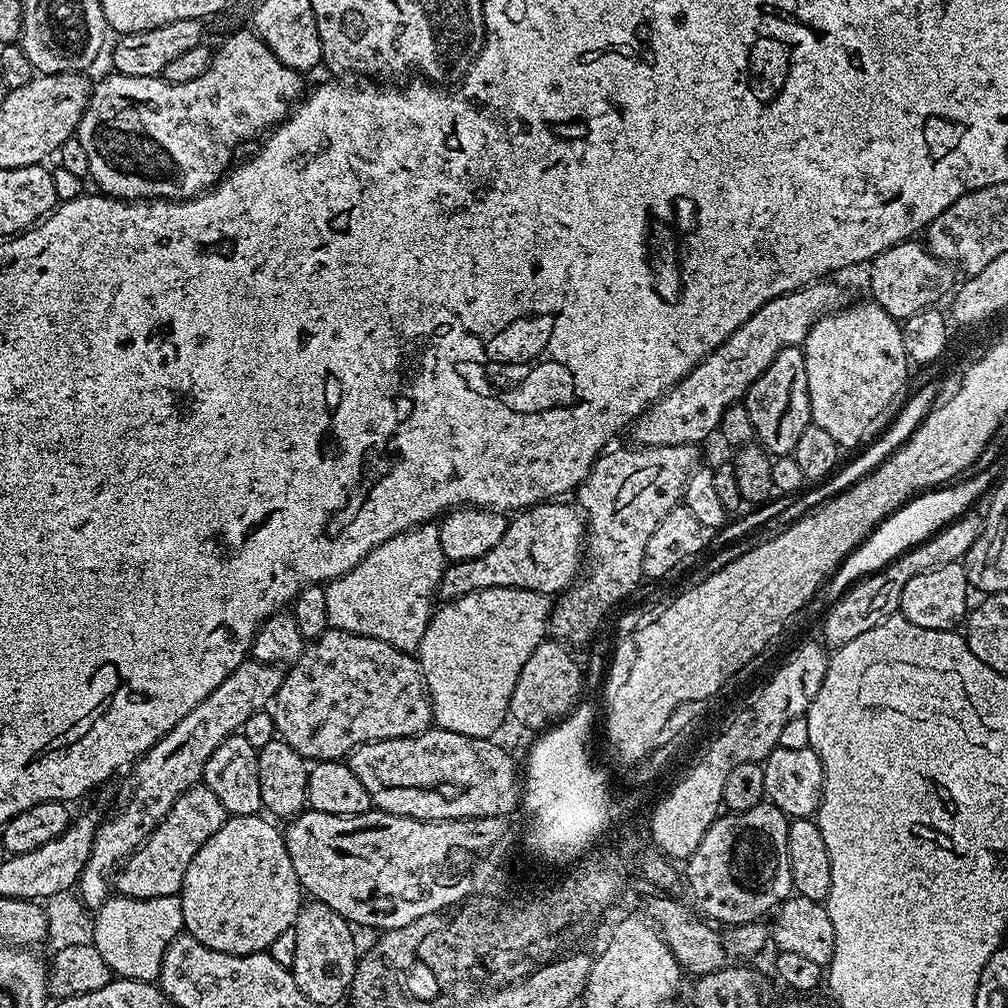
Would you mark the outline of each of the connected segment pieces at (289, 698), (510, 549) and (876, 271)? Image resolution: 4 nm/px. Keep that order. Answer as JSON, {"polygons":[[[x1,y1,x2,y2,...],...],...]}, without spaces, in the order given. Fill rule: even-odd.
{"polygons":[[[329,627,327,632,311,641,305,647,304,653,294,662,284,673,282,686,278,686,278,694,272,699,270,711,274,718,276,735,279,739,286,742,286,746,294,749,299,756,303,756,305,761,319,762,321,760,343,761,348,753,353,752,358,746,369,744,375,740,389,740,390,738,402,738,403,736,415,736,427,728,431,727,432,704,428,698,427,687,423,681,423,675,420,670,419,661,415,655,403,652,403,647,396,644,388,644,385,640,370,638,369,636,359,636,353,632,344,632,341,628]],[[564,502,533,504,530,508,517,511,508,521,506,534,502,534,502,539,491,550,486,550,486,554,478,558,470,558,466,562,449,563,440,581,439,599,447,602,491,588,521,588,540,592,549,598,567,592,577,583,582,572,582,553,586,548,586,521,571,503,570,505,560,503]],[[916,238,904,240,901,244,882,250,882,254,878,254,870,261,870,267,867,269,868,284,872,287,871,299,878,306,882,306,882,310,886,310,886,314,893,316,897,322,918,314,924,308,939,305,941,303,939,300,944,295,947,297,954,288,953,265,938,259,921,241,920,244,918,241]]]}

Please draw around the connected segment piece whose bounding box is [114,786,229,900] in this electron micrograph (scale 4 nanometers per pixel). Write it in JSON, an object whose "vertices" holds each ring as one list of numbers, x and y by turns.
{"vertices":[[197,786,189,792,183,792,148,839,120,865,114,877,115,891,122,896,143,900,177,895,194,854,202,850,204,843,227,819,229,814,222,802,218,802,218,798,214,798,208,788]]}

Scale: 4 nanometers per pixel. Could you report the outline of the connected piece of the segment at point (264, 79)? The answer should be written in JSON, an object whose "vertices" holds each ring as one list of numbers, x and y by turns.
{"vertices":[[237,30,231,36,225,36,219,41,220,49,212,52,212,61,206,70,206,74,198,74,194,82,182,82,181,84,171,84,160,76,147,76,146,78,134,78,133,76,121,76,111,74,105,80,96,80,92,97,88,100,86,110,80,119,78,135,82,146,86,149,86,155,90,161,88,176,97,184,99,191,106,196,115,196,117,200,193,200,196,196,208,191,214,184,219,184,222,177,229,171,233,163,232,155,236,152,239,144,244,144,247,140,263,137,265,133,276,127,281,120,289,115,290,109,305,95,305,77,296,72,290,66,282,66,278,58,262,42,255,31]]}

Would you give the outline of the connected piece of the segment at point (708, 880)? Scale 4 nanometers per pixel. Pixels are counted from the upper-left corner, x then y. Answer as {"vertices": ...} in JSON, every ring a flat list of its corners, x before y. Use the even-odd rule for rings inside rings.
{"vertices":[[767,802,745,812,717,816,702,842,698,842,698,850,686,861,686,888,688,884,693,898,700,903,699,911,704,911,709,921,721,920,724,926,749,924,764,915,767,917,793,895,788,857,789,823,782,810]]}

